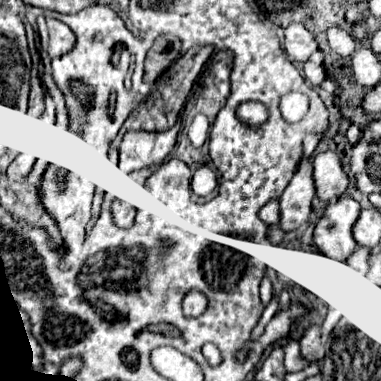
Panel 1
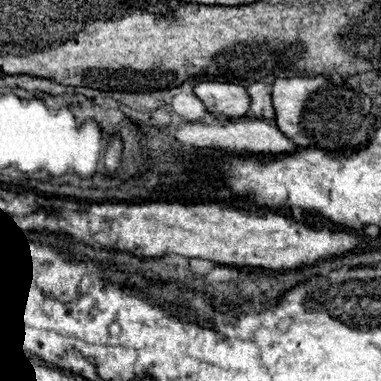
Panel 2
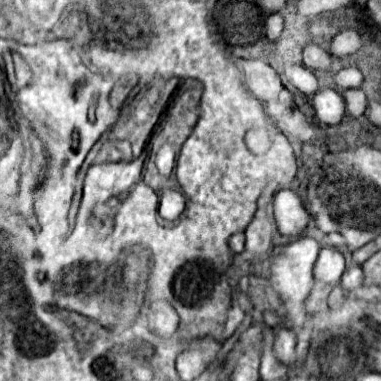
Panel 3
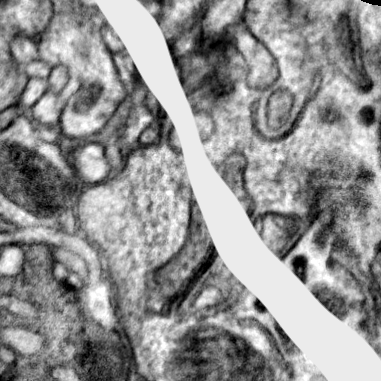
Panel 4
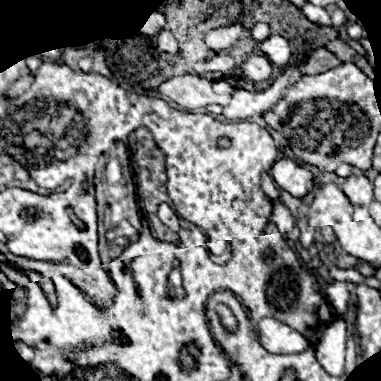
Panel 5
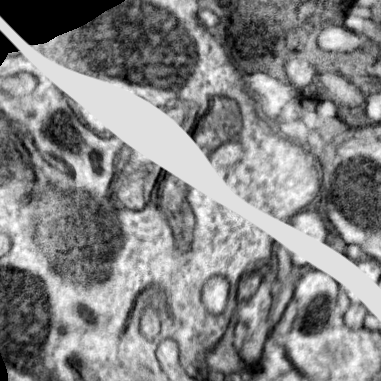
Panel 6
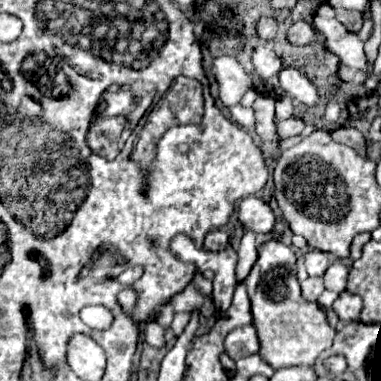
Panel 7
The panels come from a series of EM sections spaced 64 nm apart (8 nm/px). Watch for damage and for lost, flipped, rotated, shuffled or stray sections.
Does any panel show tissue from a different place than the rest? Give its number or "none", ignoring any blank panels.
2

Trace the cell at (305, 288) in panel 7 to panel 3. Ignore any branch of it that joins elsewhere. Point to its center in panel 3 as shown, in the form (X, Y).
(336, 299)

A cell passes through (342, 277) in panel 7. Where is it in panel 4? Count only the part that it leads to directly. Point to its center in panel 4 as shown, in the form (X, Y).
(35, 88)

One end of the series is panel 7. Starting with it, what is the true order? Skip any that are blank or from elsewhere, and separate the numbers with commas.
7, 6, 4, 5, 3, 1

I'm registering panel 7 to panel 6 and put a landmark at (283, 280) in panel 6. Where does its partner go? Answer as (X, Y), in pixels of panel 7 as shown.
(248, 244)

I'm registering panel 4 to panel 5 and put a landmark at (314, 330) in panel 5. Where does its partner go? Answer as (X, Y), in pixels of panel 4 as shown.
(224, 39)

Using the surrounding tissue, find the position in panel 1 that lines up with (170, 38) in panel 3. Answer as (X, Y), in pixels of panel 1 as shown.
(203, 6)

